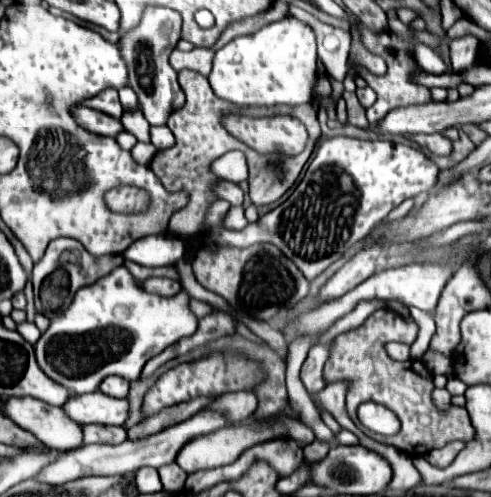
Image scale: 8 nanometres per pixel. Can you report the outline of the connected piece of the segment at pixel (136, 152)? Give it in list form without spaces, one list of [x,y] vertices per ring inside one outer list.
[[[136,142],[136,146],[130,152],[138,164],[148,164],[156,154],[156,148],[150,142]]]

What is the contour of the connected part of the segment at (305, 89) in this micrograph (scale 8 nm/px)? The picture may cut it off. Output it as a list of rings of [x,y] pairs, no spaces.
[[[284,18],[260,28],[256,34],[238,36],[220,48],[214,56],[214,68],[208,76],[216,96],[226,98],[236,104],[302,104],[312,100],[312,86],[316,80],[316,40],[310,26],[296,18]]]

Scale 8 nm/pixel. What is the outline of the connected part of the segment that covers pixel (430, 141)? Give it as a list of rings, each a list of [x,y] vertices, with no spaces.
[[[416,134],[416,136],[408,136],[408,138],[418,142],[420,146],[426,146],[434,154],[450,154],[450,150],[452,150],[452,142],[446,140],[442,134]]]

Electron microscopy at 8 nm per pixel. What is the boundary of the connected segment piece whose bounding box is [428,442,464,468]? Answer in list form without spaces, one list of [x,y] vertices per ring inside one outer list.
[[[450,442],[450,444],[446,444],[444,448],[430,450],[430,452],[428,452],[428,462],[434,464],[434,466],[444,468],[444,466],[448,466],[448,464],[456,458],[456,454],[458,454],[462,448],[464,448],[464,442]]]

